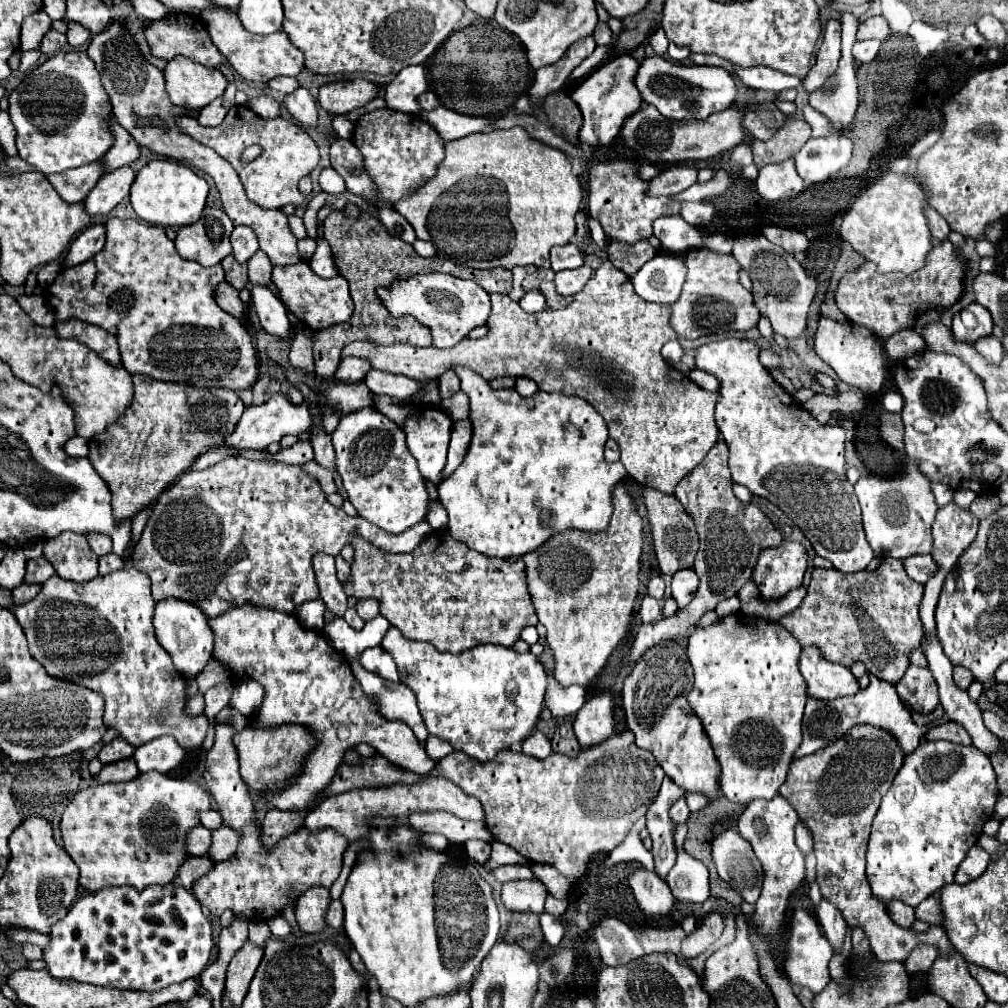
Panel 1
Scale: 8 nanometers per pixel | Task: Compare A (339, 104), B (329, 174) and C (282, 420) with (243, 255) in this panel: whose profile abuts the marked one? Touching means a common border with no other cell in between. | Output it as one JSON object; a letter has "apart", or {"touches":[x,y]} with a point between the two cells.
{"A":"apart","B":"apart","C":"apart"}

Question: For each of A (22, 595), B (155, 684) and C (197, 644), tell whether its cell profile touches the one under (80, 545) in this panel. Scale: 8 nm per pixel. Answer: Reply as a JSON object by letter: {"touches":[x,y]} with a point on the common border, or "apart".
{"A":"apart","B":{"touches":[75,580]},"C":"apart"}

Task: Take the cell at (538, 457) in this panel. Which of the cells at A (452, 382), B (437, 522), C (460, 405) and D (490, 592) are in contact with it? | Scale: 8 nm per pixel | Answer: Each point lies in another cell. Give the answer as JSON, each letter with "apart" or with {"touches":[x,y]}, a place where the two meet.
{"A":{"touches":[458,378]},"B":{"touches":[446,511]},"C":{"touches":[470,407]},"D":{"touches":[478,550]}}

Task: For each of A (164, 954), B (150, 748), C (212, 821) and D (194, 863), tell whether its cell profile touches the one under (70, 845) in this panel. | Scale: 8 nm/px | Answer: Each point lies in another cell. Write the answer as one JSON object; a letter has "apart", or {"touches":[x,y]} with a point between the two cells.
{"A":{"touches":[133,886]},"B":{"touches":[154,770]},"C":{"touches":[198,814]},"D":{"touches":[178,867]}}

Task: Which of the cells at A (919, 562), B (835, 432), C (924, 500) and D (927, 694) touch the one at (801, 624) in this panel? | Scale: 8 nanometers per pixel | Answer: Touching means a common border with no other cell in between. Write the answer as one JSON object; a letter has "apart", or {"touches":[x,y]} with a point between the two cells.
{"A":{"touches":[909,576]},"B":{"touches":[847,572]},"C":{"touches":[891,557]},"D":{"touches":[903,674]}}

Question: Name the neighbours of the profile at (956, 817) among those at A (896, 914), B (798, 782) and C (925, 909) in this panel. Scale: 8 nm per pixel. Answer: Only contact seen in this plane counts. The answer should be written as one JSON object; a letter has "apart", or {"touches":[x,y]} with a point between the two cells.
{"A":{"touches":[902,902]},"B":{"touches":[869,836]},"C":{"touches":[924,899]}}

